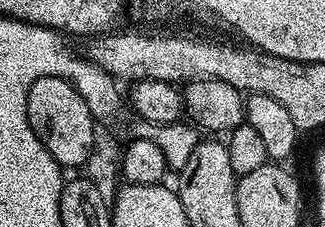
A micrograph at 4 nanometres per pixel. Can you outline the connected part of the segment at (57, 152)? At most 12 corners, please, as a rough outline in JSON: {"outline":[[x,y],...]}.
{"outline":[[35,78],[26,123],[63,170],[85,166],[96,118],[71,80]]}

